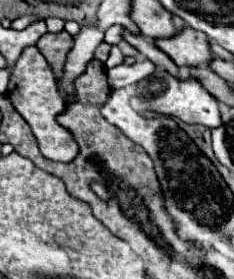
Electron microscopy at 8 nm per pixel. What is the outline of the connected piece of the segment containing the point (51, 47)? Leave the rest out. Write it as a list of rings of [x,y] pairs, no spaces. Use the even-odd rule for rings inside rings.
[[[62,30],[58,34],[48,32],[38,40],[38,50],[48,58],[48,64],[52,66],[56,80],[60,80],[64,76],[66,56],[72,50],[72,46],[74,46],[74,38],[66,30]]]

